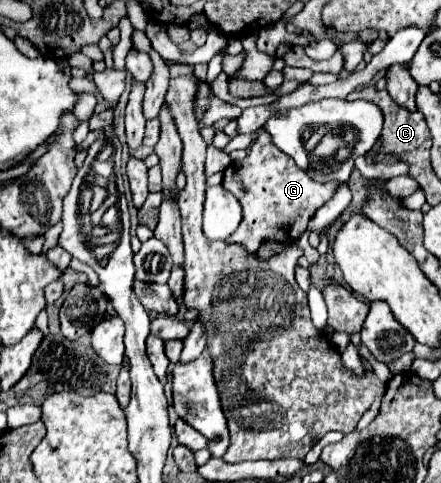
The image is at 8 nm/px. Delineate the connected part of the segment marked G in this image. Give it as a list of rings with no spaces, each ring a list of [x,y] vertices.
[[[262,132],[251,144],[247,156],[237,164],[231,162],[225,170],[225,186],[237,196],[243,206],[243,222],[227,238],[227,244],[243,244],[249,254],[271,240],[279,244],[295,242],[309,226],[315,212],[331,200],[341,182],[315,182],[305,170],[301,170],[295,160],[273,146],[269,133]]]

